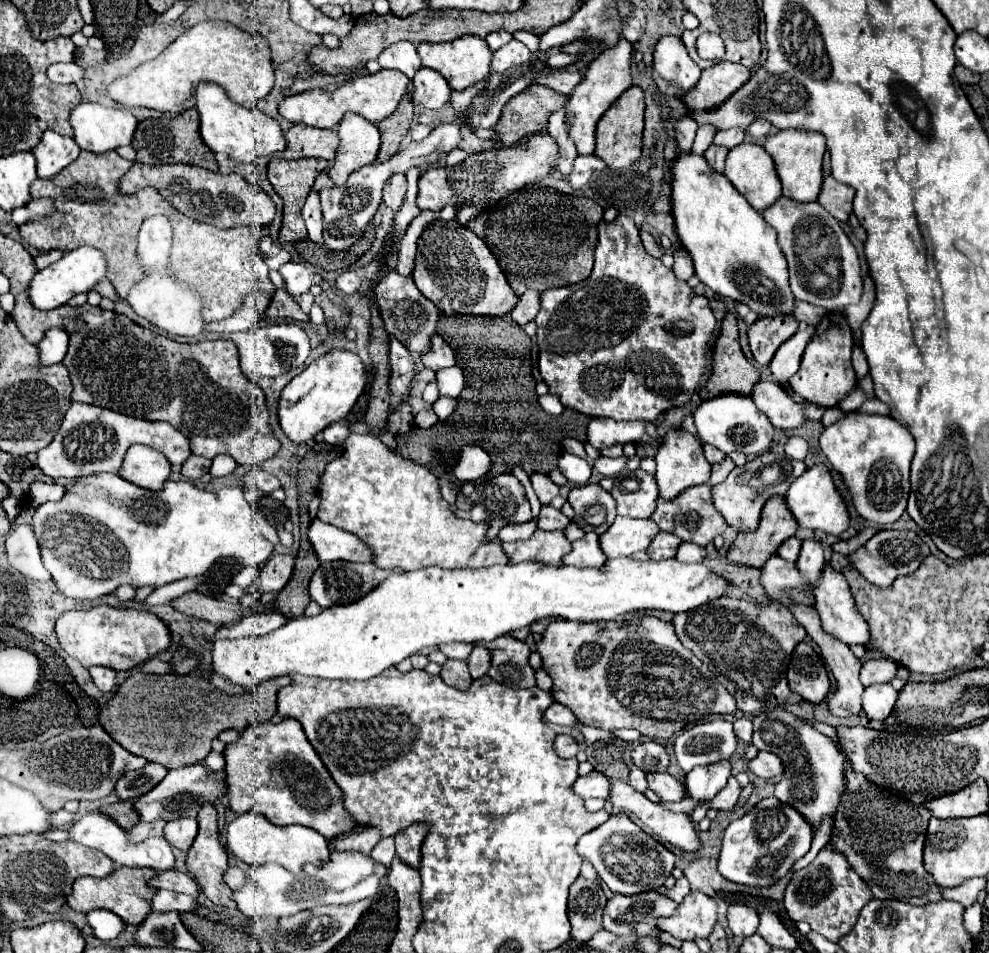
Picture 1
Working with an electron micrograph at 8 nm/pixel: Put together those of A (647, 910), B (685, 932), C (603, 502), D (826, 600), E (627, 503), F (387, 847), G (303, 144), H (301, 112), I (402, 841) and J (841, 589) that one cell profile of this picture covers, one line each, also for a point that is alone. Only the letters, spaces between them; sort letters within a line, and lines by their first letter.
A
B
C
D J
E
F
G
H
I

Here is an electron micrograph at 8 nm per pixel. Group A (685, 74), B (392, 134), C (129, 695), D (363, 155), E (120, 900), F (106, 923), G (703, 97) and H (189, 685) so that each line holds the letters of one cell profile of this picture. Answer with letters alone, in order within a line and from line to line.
A
B
C H
D
E
F
G

